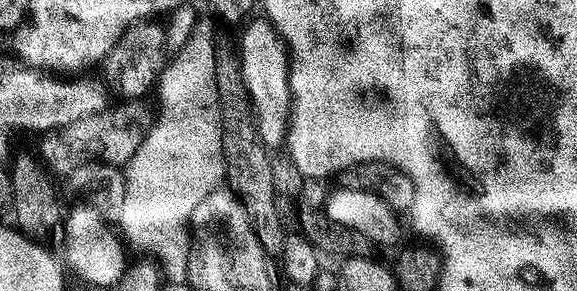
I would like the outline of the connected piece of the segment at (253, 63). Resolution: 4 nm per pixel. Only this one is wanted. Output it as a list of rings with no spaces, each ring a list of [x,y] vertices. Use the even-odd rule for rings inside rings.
[[[266,17],[251,18],[245,24],[246,32],[242,35],[242,90],[250,102],[254,130],[258,132],[259,144],[267,152],[274,153],[278,146],[285,144],[288,139],[290,126],[290,52],[282,42],[281,35]]]

